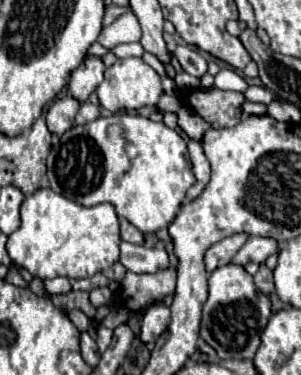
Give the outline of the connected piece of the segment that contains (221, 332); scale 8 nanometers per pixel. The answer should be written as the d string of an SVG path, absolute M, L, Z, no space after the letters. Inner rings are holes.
M223 265L209 275L209 299L203 305L201 339L217 351L221 359L253 359L261 343L261 333L271 317L271 301L257 291L253 277L241 265Z

